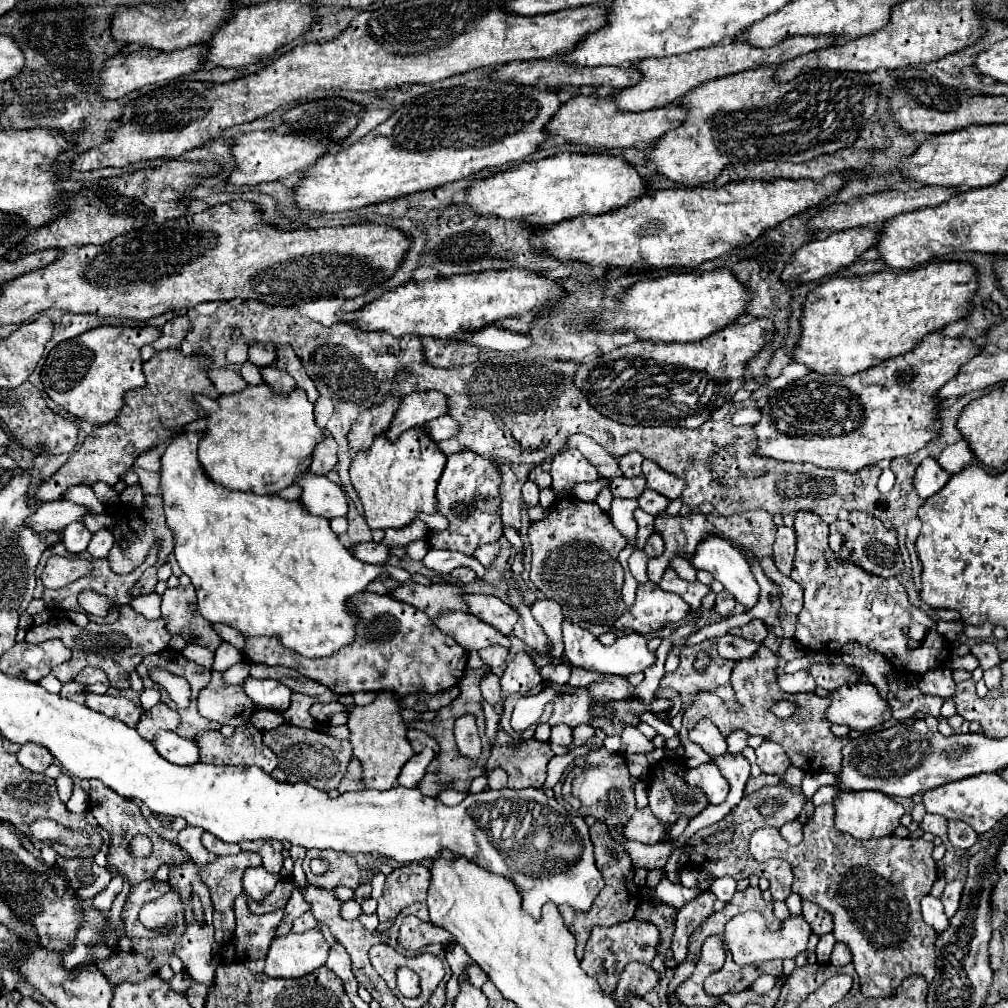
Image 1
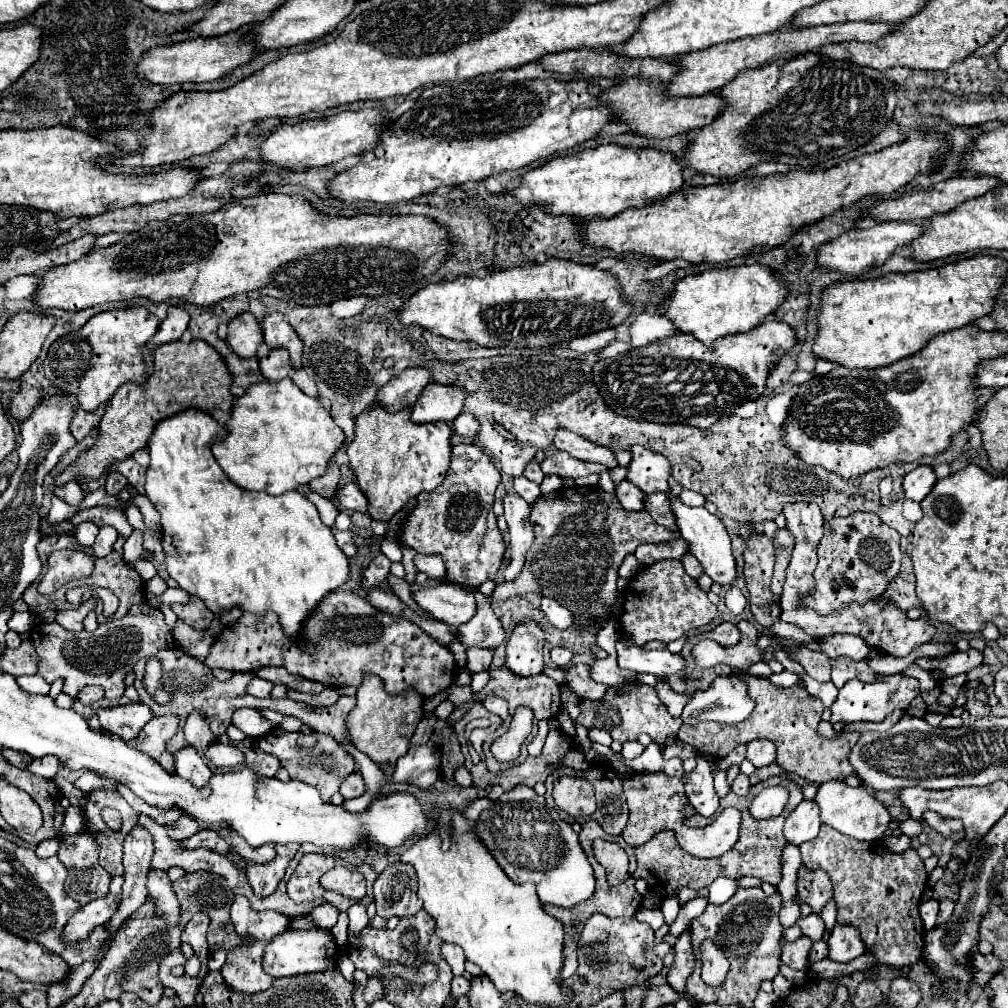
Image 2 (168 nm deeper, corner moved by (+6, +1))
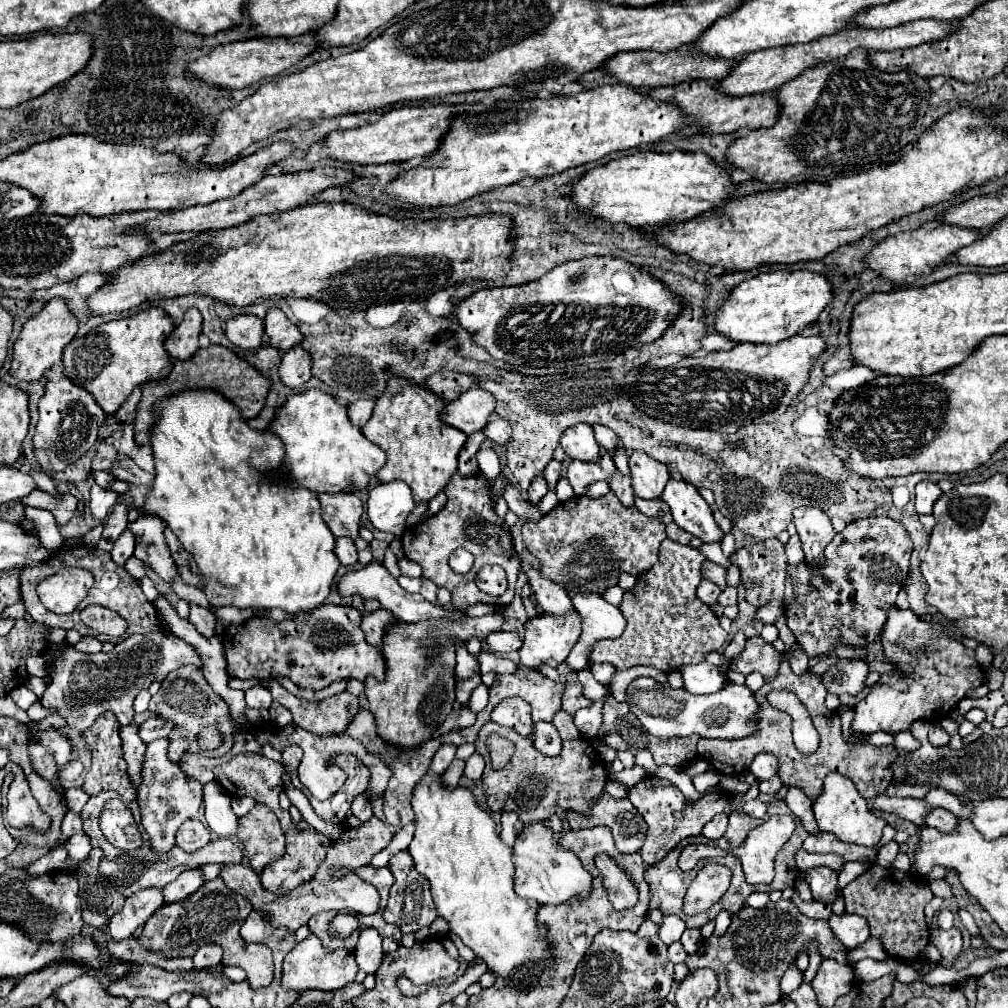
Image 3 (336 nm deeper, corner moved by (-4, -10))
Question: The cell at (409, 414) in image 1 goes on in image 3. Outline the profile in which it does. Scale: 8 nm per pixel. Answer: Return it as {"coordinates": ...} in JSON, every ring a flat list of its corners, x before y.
{"coordinates":[[470,387,470,391,464,391,458,399,450,401,444,407,440,419,446,425,456,427,466,435,472,435,488,423,494,407,496,399,492,397,492,393,478,387]]}

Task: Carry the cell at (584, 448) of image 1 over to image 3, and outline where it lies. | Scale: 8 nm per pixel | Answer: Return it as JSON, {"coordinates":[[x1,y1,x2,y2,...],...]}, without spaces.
{"coordinates":[[578,423,574,427,568,427,562,433,560,445,570,459,578,459,578,461,584,461,584,463,596,463,598,461,600,447,594,439,592,425]]}

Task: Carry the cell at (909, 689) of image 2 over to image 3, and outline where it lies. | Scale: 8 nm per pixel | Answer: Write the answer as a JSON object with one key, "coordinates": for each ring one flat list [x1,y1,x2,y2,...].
{"coordinates":[[890,607,888,621,882,633,884,655,892,663,912,663,912,671,906,677,896,675,892,683,880,683,870,691,856,707,852,729,856,733,898,733,908,729,910,723,918,719,940,721,956,707,960,699,964,699,966,691,984,683,984,671,974,659,974,651,964,647,960,641,944,635,944,625,928,623,916,617,912,611,900,611]]}

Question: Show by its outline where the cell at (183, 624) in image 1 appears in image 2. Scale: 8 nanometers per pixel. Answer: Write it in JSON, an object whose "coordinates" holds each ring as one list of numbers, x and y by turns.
{"coordinates":[[194,596,190,600,190,604,172,604,172,610,176,612,178,618,186,620,188,624,192,624,198,630,210,628,210,622,214,620,214,614,208,610,208,606,200,598,194,598]]}

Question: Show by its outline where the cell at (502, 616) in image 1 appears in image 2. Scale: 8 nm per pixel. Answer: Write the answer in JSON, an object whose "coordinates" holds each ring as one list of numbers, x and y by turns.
{"coordinates":[[438,584,432,588,420,588,412,594,414,602,424,608,428,614,432,614,436,620,448,624,450,628,458,628,460,624,468,622,474,614,476,614,476,602,474,602,474,594,470,588,460,588,458,584]]}

